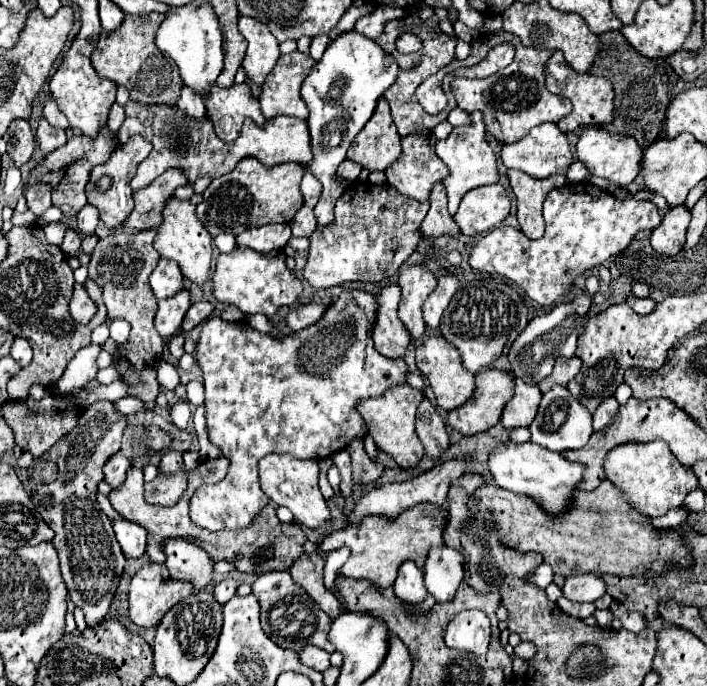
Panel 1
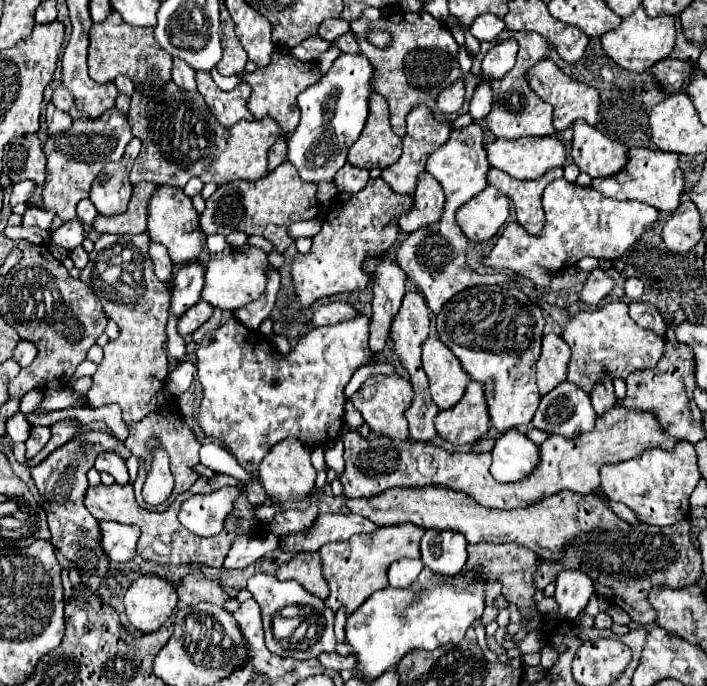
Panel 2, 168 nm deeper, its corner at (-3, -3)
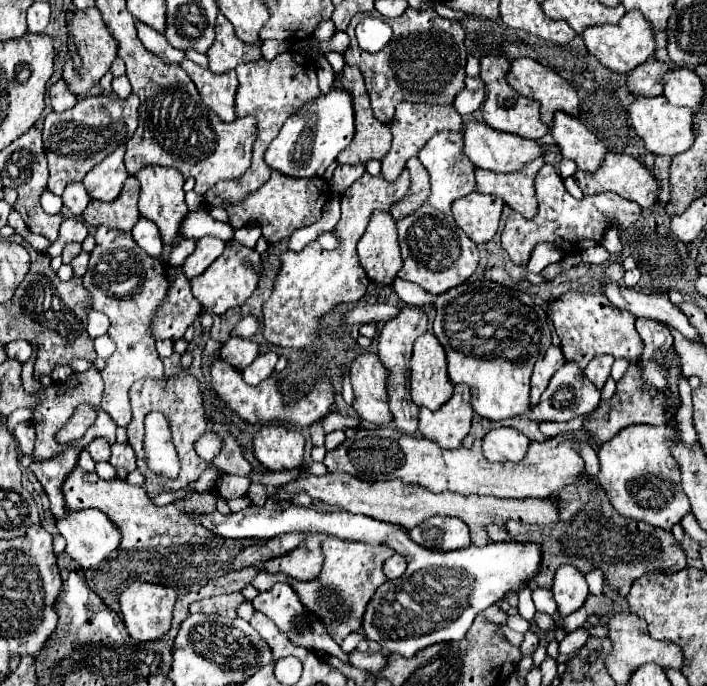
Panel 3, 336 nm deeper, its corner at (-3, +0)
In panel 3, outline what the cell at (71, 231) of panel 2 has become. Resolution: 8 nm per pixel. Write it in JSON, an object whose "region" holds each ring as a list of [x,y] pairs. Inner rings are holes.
{"region":[[[68,217],[68,219],[64,219],[64,223],[60,227],[60,237],[50,245],[50,249],[46,253],[50,253],[50,257],[56,257],[56,255],[62,253],[62,249],[68,243],[82,243],[86,235],[88,235],[86,225],[80,219],[76,219],[76,217]]]}

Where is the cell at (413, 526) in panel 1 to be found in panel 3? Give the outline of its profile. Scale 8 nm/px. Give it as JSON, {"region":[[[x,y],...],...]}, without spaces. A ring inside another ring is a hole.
{"region":[[[328,537],[322,541],[322,553],[324,553],[324,567],[322,567],[322,573],[318,575],[316,581],[298,583],[298,581],[290,581],[286,575],[276,575],[276,573],[272,575],[272,573],[262,571],[254,577],[252,585],[258,591],[266,591],[276,581],[290,583],[294,587],[294,591],[298,593],[300,601],[314,615],[318,615],[318,617],[322,617],[322,621],[326,621],[330,635],[334,637],[336,643],[340,643],[348,633],[360,629],[366,603],[370,601],[372,593],[382,583],[386,583],[386,575],[382,573],[382,565],[388,557],[394,555],[394,549],[390,549],[384,543],[370,545],[370,543],[360,543],[360,541],[344,541],[338,537]]]}

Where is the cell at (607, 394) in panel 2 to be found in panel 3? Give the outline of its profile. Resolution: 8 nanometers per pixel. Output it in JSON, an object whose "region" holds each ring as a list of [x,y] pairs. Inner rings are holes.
{"region":[[[596,355],[596,357],[588,363],[588,367],[584,369],[584,375],[586,375],[598,389],[602,389],[604,383],[606,383],[606,379],[610,377],[610,367],[612,367],[612,363],[614,363],[614,357],[610,357],[610,355]]]}

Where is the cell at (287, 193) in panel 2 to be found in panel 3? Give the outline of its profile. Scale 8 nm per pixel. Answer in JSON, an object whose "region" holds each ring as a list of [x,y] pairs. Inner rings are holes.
{"region":[[[272,171],[270,179],[260,189],[256,189],[256,193],[250,193],[238,205],[226,207],[228,223],[234,229],[242,229],[242,227],[252,225],[250,221],[254,219],[260,225],[264,239],[270,245],[274,245],[282,239],[288,239],[296,229],[316,223],[322,215],[322,205],[328,201],[328,197],[330,197],[330,189],[322,177],[294,179],[294,177],[286,177],[278,171]]]}

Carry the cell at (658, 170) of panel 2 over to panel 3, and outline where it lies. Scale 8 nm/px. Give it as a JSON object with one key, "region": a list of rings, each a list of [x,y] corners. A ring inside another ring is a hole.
{"region":[[[608,153],[598,171],[594,171],[594,173],[576,171],[574,177],[576,177],[576,181],[578,181],[584,195],[596,195],[596,193],[602,193],[602,191],[612,191],[612,193],[618,193],[618,195],[622,195],[626,199],[636,201],[642,209],[648,209],[648,207],[658,203],[660,181],[644,165],[644,161],[640,161],[640,159],[632,157],[632,155],[626,155],[626,153]]]}

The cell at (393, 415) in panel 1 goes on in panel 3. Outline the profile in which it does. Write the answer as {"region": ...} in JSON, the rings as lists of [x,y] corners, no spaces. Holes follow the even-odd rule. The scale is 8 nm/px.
{"region":[[[376,353],[360,355],[352,361],[350,371],[352,387],[354,387],[354,403],[352,407],[360,415],[362,421],[374,425],[388,425],[394,421],[388,401],[388,381],[390,373],[382,365]]]}

